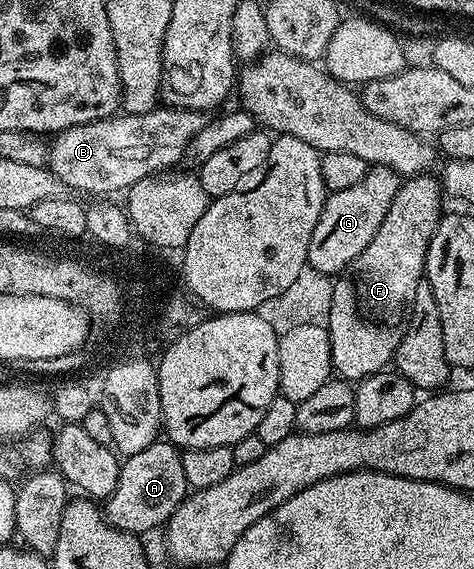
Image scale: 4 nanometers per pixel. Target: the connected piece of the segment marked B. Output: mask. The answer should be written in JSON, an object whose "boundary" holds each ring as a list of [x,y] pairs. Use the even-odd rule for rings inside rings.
{"boundary":[[[159,106],[144,114],[127,112],[115,114],[96,122],[72,126],[53,137],[50,144],[48,167],[59,176],[60,182],[66,185],[67,189],[79,188],[82,192],[98,192],[94,194],[114,194],[110,192],[122,194],[145,176],[165,173],[167,170],[173,169],[175,167],[173,164],[178,159],[182,160],[185,157],[189,142],[196,137],[200,130],[204,129],[207,121],[208,116],[205,112]]]}

